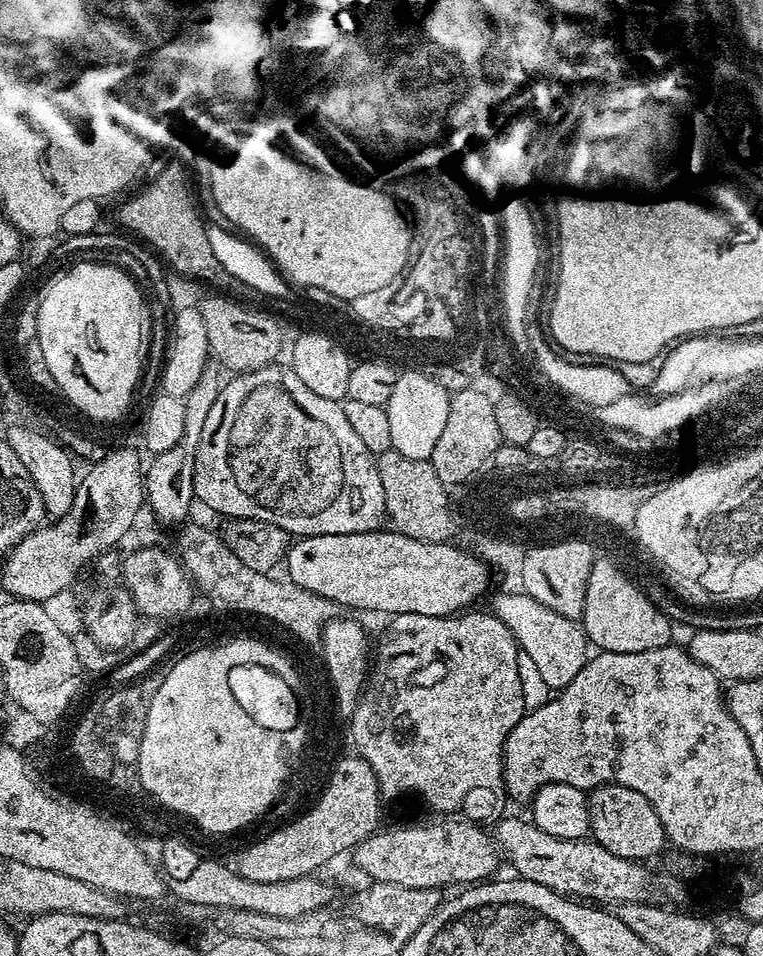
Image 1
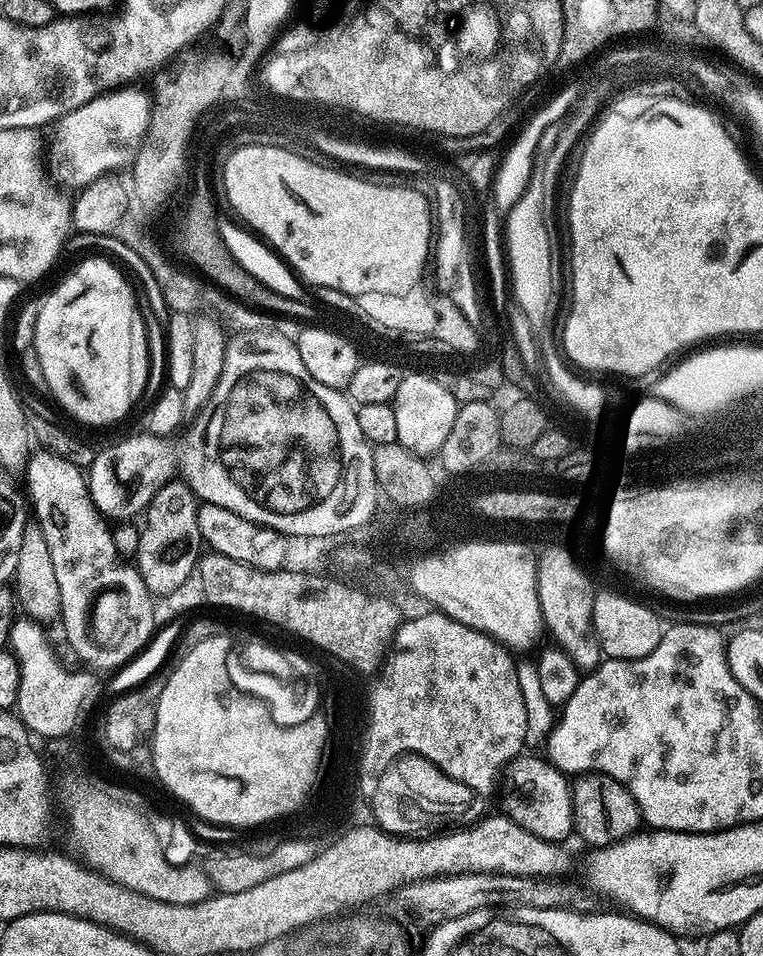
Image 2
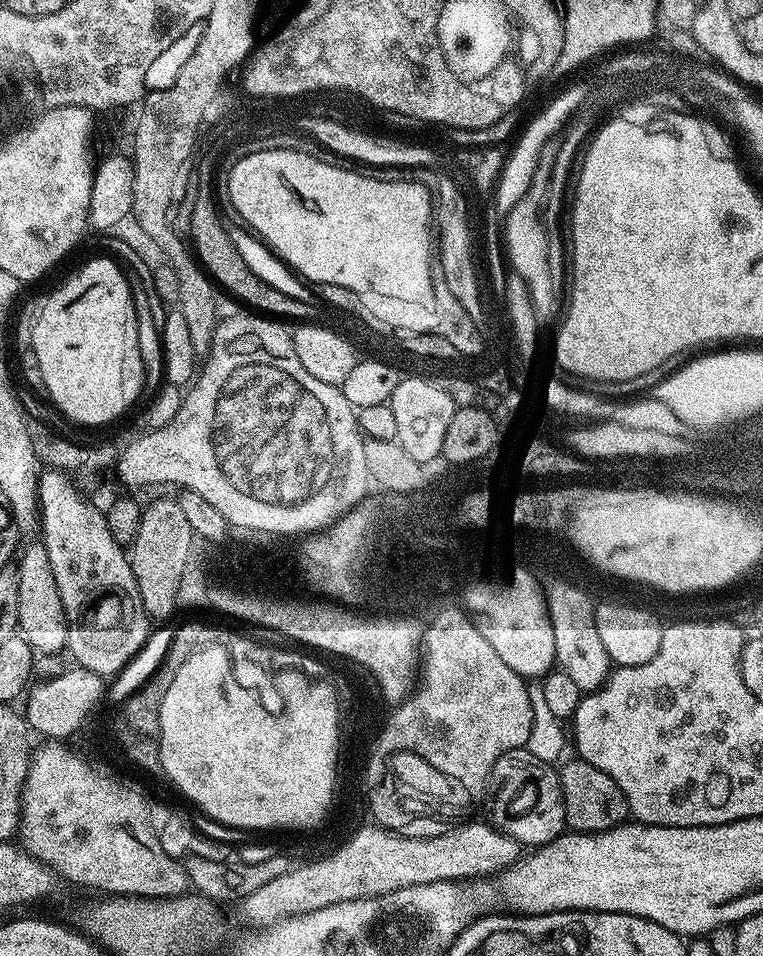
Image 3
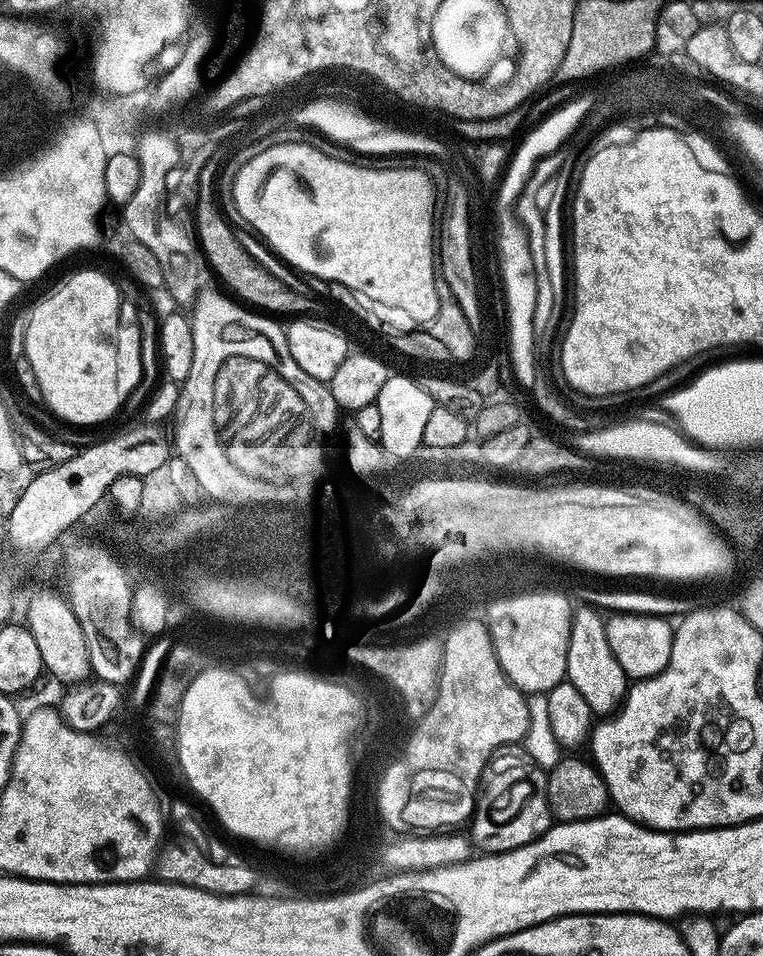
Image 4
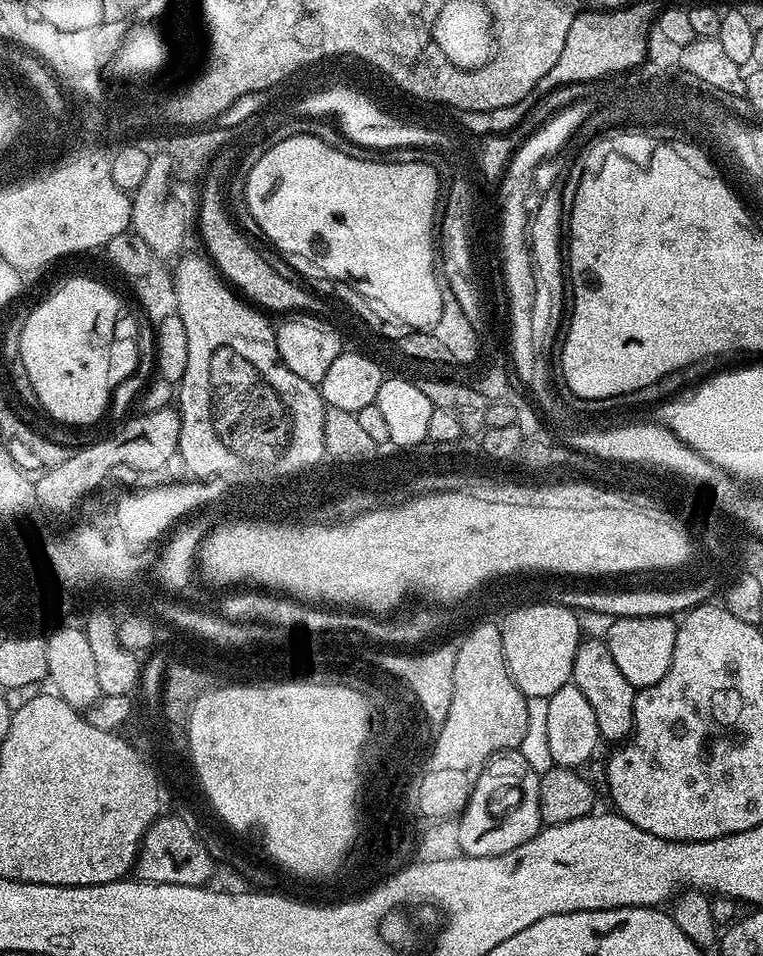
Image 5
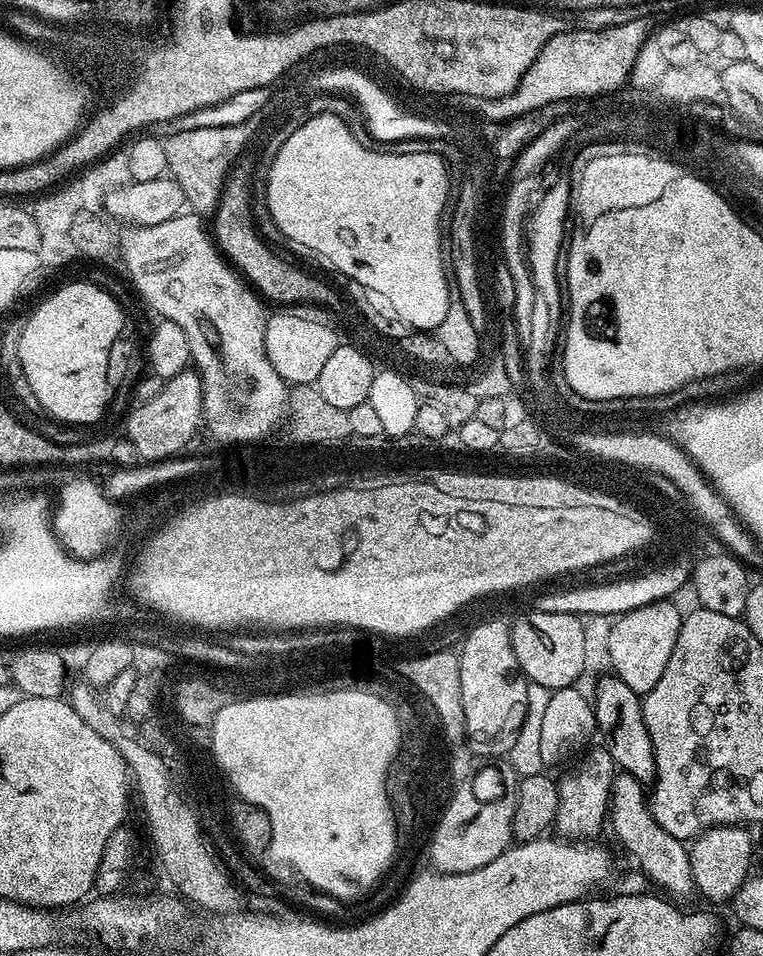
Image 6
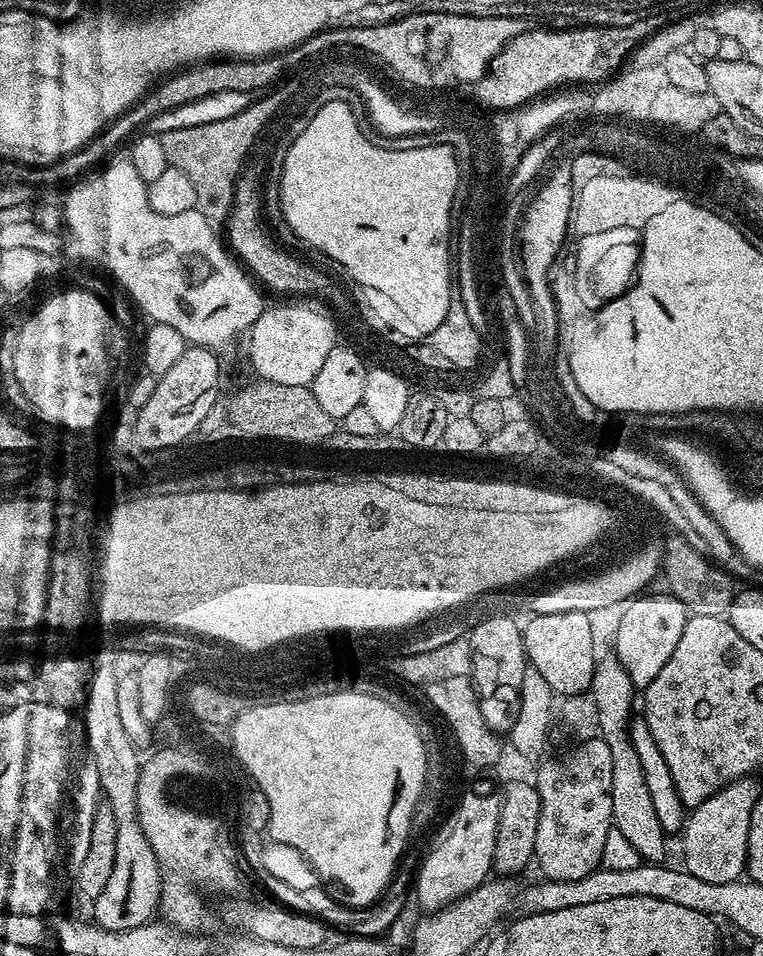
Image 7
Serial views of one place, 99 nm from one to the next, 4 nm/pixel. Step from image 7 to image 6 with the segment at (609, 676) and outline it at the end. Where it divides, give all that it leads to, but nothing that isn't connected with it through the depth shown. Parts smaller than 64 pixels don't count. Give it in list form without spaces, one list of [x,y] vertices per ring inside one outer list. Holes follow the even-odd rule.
[[[617,774],[612,780],[610,797],[610,832],[620,839],[620,844],[637,860],[639,871],[643,872],[655,885],[665,888],[669,897],[693,895],[697,891],[691,876],[689,849],[685,841],[666,834],[654,818],[650,807],[650,796],[645,785],[636,776]]]

